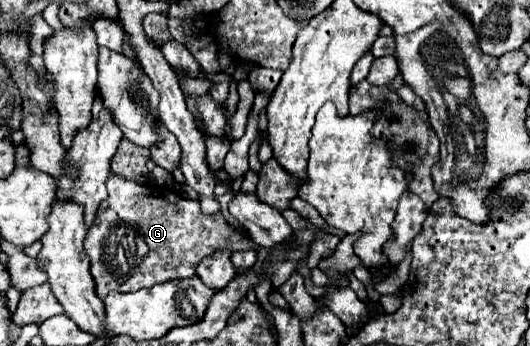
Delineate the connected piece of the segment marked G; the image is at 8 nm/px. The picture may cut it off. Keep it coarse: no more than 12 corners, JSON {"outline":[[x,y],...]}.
{"outline":[[111,174],[85,238],[97,296],[259,250],[199,200]]}

